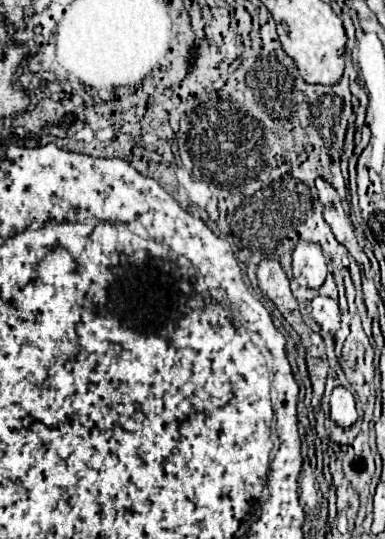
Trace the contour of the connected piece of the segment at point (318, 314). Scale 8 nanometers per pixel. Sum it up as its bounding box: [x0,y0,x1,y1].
[312,296,340,332]

